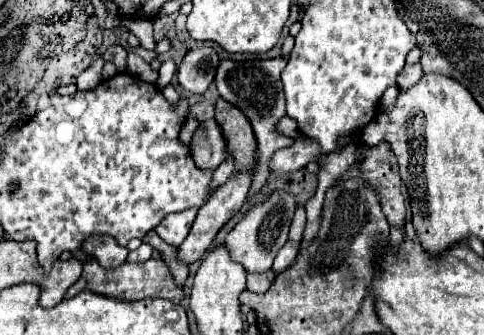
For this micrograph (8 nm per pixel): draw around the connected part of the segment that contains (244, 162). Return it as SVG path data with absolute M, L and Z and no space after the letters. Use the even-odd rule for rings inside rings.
M219 99L215 105L215 119L223 129L229 153L235 157L235 171L251 169L255 165L257 141L245 113L225 99Z

